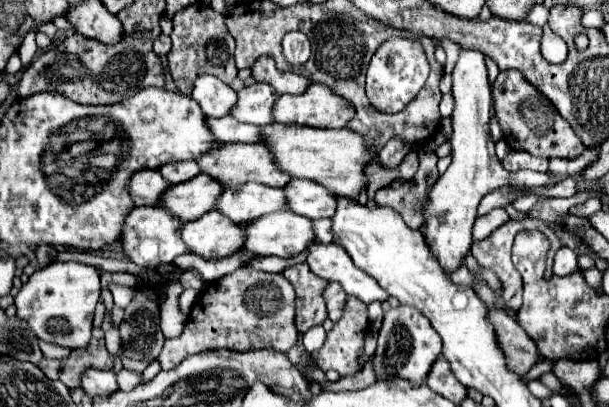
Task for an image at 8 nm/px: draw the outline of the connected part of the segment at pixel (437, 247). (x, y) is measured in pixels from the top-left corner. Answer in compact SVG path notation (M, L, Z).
M461 48L460 60L454 66L452 78L454 78L452 94L456 100L456 106L452 112L454 136L450 140L452 164L430 188L430 200L424 208L426 224L420 228L432 252L438 256L442 268L448 274L454 272L464 262L464 256L472 246L472 224L476 220L476 208L488 192L502 186L518 186L518 188L552 186L568 178L568 176L554 176L550 172L542 174L542 172L522 170L518 174L510 174L504 170L504 166L494 154L494 142L490 140L490 130L488 130L490 108L492 108L492 88L488 82L484 54L481 51Z

